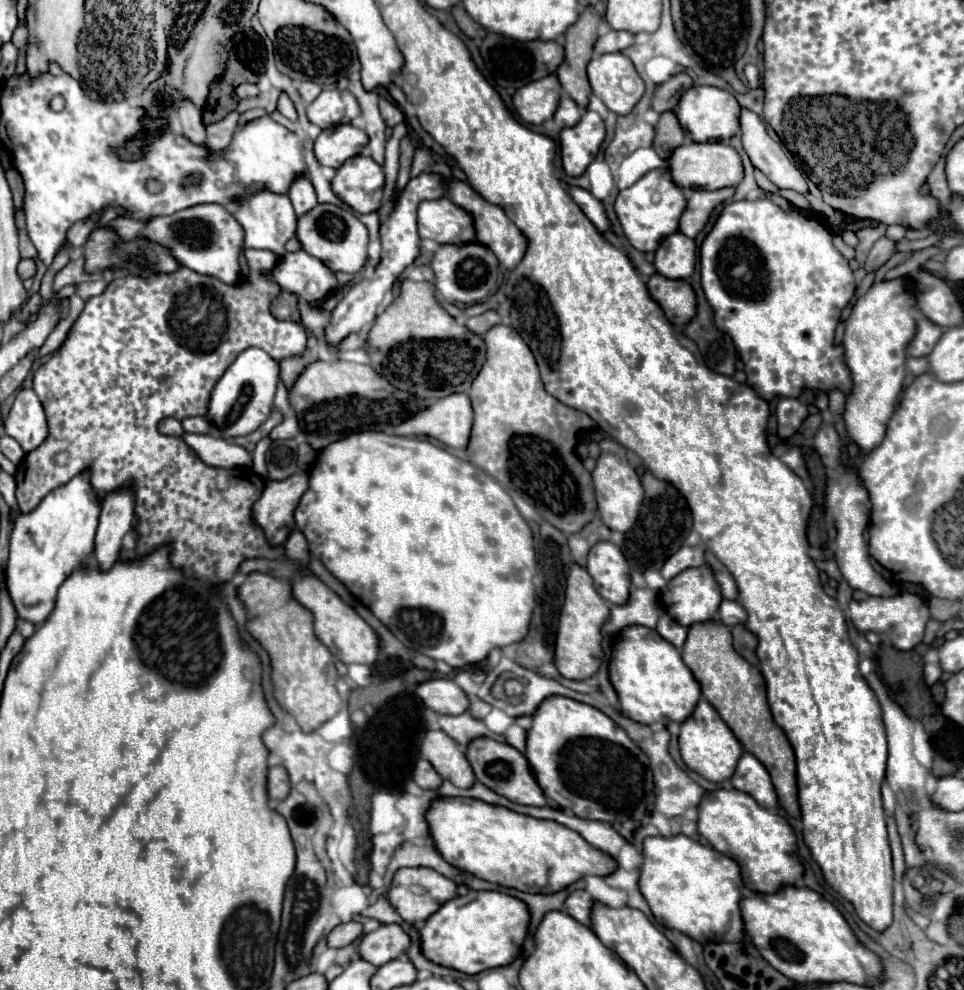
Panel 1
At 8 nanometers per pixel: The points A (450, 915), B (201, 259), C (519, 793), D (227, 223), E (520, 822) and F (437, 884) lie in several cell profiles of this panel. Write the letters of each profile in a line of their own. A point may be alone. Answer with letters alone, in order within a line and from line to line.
A
B D
C
E
F

